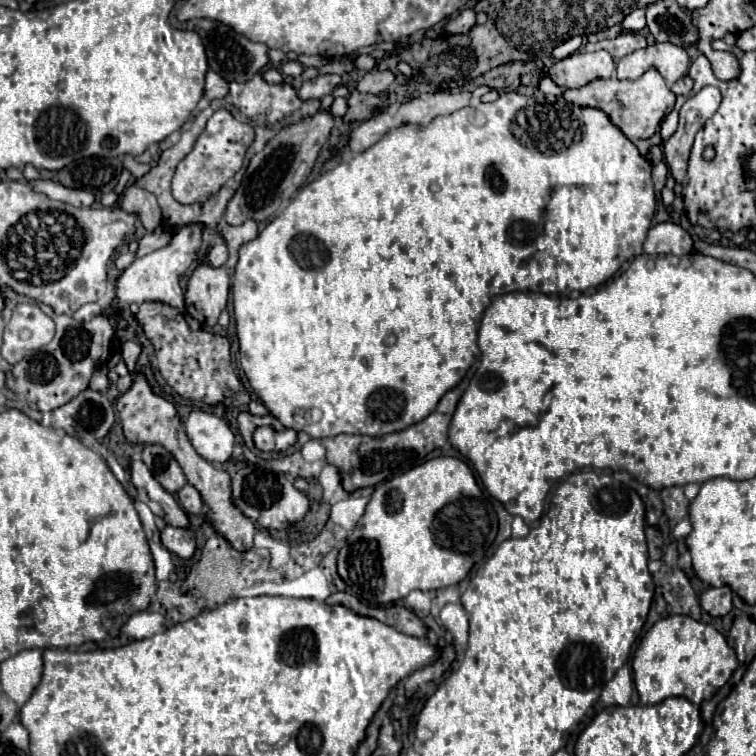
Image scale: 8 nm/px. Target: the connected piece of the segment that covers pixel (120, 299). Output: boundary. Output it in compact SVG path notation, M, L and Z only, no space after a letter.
M186 224L174 230L172 240L168 242L168 246L154 250L142 258L136 258L130 268L126 268L116 284L116 300L114 304L128 308L132 302L148 302L148 300L156 300L156 302L164 302L170 304L178 310L184 310L184 292L180 288L180 272L186 272L188 266L196 260L196 254L202 246L202 224Z

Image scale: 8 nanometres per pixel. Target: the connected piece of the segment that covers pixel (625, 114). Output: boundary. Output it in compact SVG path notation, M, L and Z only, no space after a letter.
M652 68L646 74L642 74L638 80L608 78L608 80L594 80L590 84L586 84L584 88L566 90L564 100L572 102L576 106L582 106L582 108L602 110L610 118L610 122L614 126L618 126L630 142L638 142L638 140L646 140L646 138L654 136L662 118L672 110L676 94L666 86L660 72L656 68Z

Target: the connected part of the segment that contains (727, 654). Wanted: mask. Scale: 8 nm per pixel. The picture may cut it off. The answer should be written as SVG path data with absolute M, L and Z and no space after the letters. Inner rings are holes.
M690 616L660 618L644 634L632 658L634 684L641 704L658 704L670 696L684 696L700 706L730 680L736 666L736 652L728 646L725 635L712 624L696 622Z

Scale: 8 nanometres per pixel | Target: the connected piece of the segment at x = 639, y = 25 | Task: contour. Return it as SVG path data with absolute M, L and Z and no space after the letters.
M634 10L632 14L626 16L626 20L622 22L622 26L626 30L632 30L632 32L640 32L644 26L646 26L646 16L644 16L644 10Z

